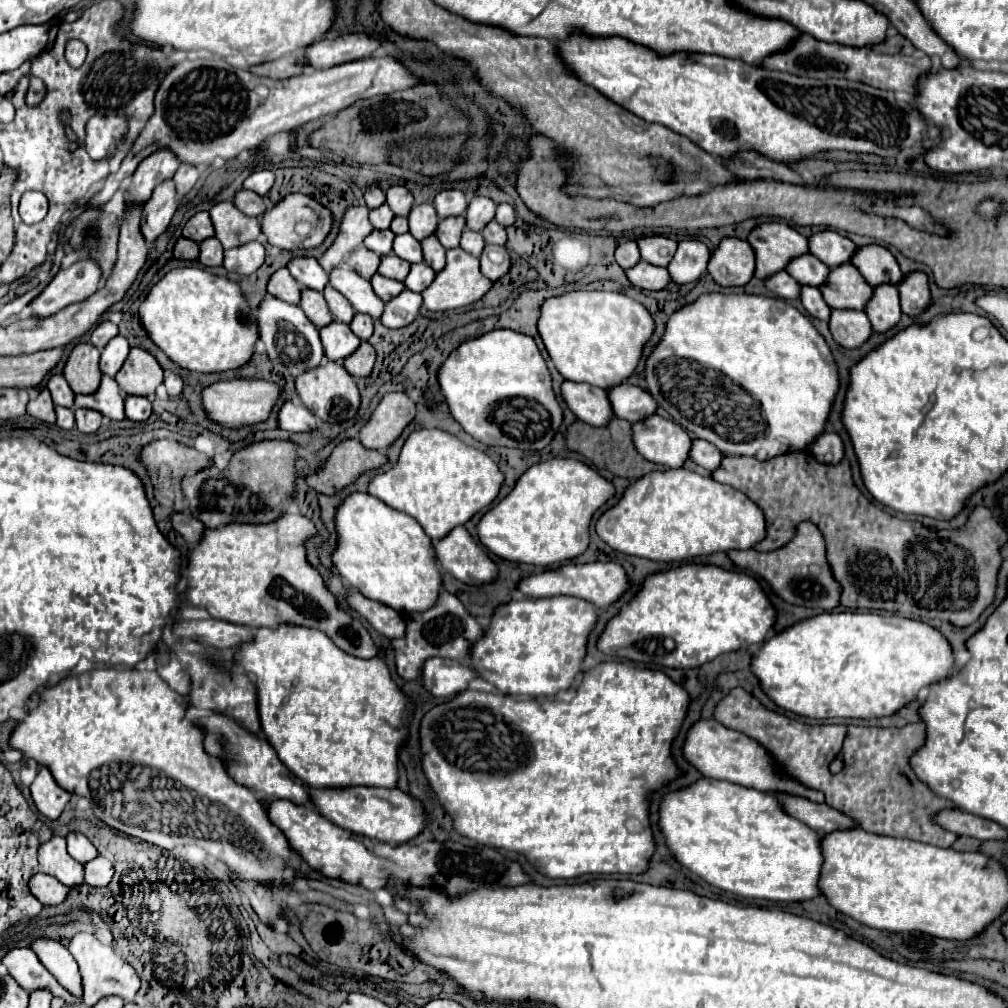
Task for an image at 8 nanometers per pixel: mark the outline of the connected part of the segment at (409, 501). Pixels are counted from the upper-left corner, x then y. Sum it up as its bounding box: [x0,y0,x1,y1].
[368,428,504,540]

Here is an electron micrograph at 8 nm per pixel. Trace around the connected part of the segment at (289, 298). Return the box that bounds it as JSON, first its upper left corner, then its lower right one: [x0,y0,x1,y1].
[268,268,300,304]

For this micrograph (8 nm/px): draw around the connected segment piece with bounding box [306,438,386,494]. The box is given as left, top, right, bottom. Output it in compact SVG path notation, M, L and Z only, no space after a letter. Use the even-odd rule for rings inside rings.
M342 440L332 454L322 462L320 470L306 476L310 488L322 494L334 494L336 490L350 484L358 474L380 468L386 464L386 456L378 450L364 448L358 440Z

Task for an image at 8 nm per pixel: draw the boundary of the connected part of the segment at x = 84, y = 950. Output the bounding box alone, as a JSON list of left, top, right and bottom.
[68,932,140,1006]

